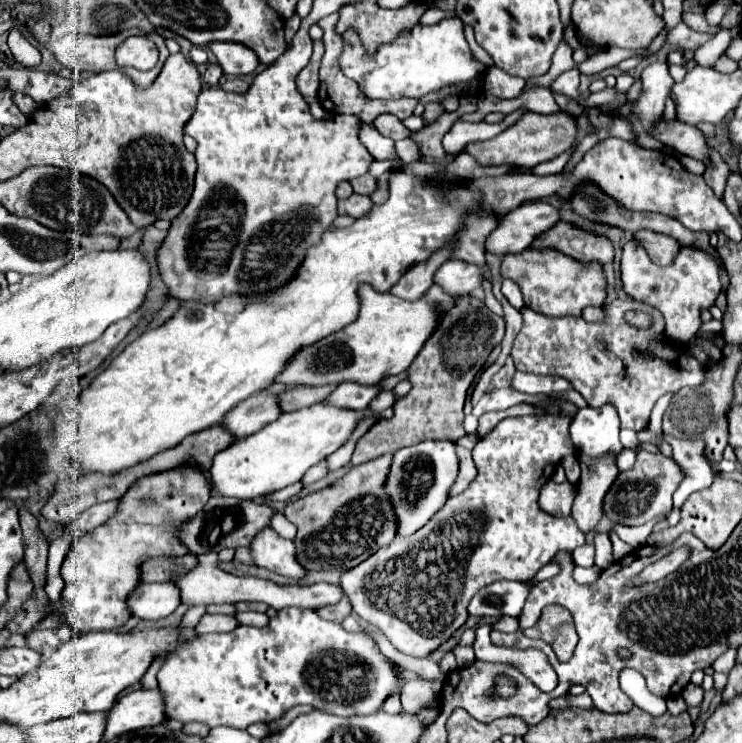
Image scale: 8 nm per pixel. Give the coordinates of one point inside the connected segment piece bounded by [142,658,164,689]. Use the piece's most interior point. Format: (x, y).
(149, 681)

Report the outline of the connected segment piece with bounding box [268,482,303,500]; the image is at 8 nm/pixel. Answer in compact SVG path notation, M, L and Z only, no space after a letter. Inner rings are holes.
M296 482L295 484L280 490L280 492L270 494L268 500L290 500L290 498L300 493L302 487L301 482Z

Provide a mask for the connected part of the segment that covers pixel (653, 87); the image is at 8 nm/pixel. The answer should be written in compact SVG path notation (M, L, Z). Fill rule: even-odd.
M652 62L642 70L642 96L632 106L622 106L618 112L632 120L634 132L638 134L638 144L644 148L660 150L662 144L654 140L648 132L652 124L664 112L664 102L670 96L670 86L674 84L666 62Z

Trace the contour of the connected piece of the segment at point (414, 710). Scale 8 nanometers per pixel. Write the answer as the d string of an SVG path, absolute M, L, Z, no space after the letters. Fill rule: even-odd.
M392 656L386 658L388 664L392 664L392 668L398 672L400 676L400 700L402 707L406 712L410 714L418 714L422 710L424 704L430 702L430 698L434 698L436 694L434 692L440 692L442 690L442 682L428 682L424 678L420 678L418 674L406 670L404 667L398 664Z

